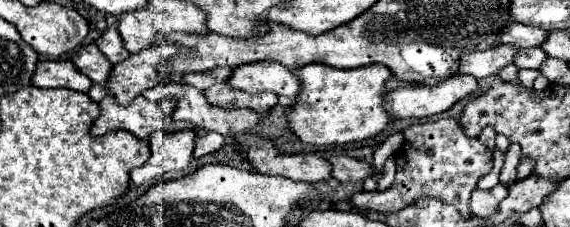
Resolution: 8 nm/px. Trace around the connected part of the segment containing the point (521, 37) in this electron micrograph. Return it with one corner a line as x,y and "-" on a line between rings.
514,23
514,25
508,25
508,29
502,33
500,41
518,45
518,47
540,47
546,41
546,37
548,37
548,31
544,31
544,29

